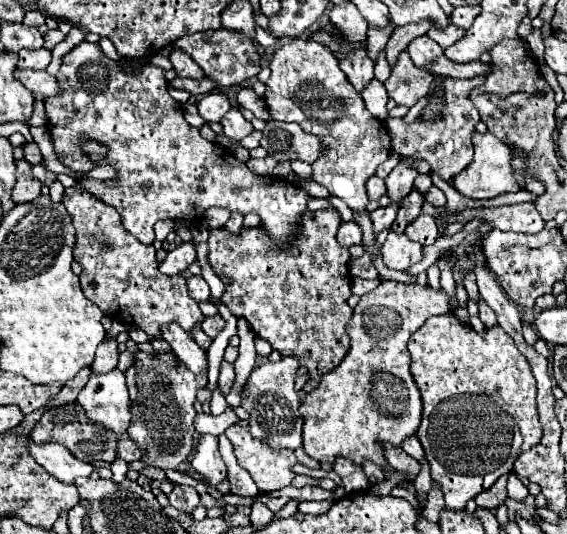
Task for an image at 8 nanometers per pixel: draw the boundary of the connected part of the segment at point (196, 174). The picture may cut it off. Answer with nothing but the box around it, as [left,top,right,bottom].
[44,41,310,243]

